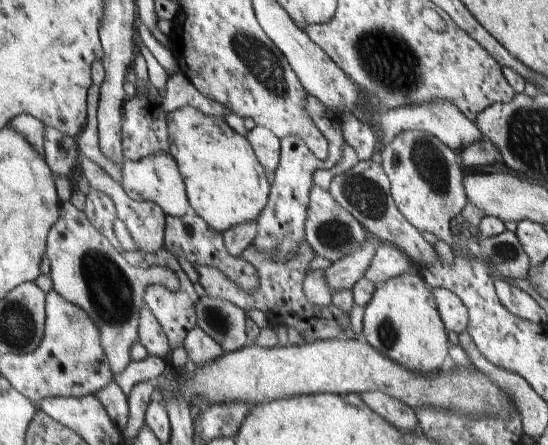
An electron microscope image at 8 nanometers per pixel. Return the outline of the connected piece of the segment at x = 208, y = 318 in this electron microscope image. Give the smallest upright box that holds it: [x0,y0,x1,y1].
[196,295,250,352]

